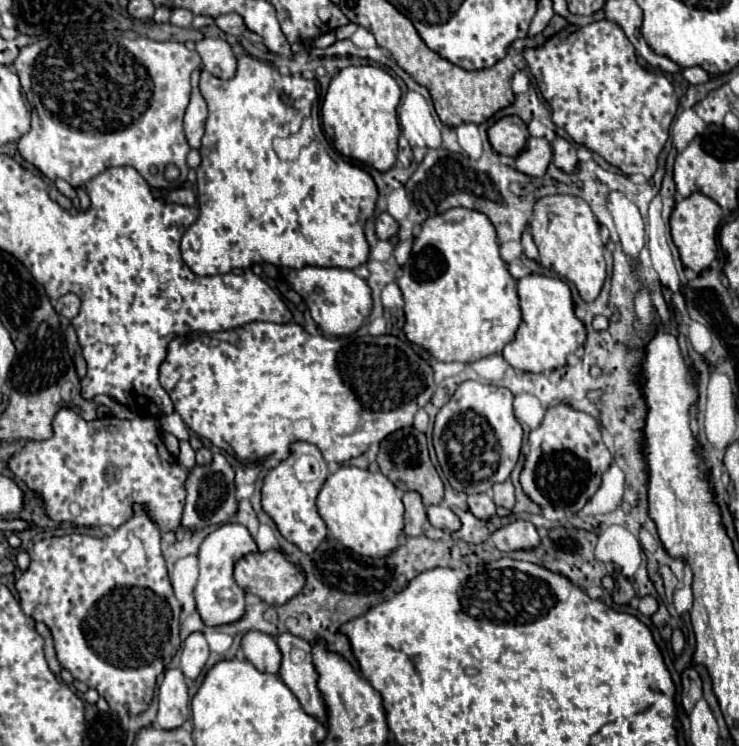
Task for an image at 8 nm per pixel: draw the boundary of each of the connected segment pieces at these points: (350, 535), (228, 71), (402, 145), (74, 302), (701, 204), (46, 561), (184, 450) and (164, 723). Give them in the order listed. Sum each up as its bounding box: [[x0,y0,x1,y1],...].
[[317,466,403,558],[195,36,237,78],[397,135,413,166],[55,294,81,320],[671,192,721,274],[15,506,181,714],[179,440,197,472],[157,668,189,730]]

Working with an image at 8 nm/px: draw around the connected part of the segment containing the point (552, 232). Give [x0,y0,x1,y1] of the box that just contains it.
[529,196,605,300]

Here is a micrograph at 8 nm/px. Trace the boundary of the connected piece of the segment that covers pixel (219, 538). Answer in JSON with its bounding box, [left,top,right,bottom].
[195,524,259,626]

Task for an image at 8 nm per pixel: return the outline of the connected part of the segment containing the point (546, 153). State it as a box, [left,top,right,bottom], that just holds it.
[513,138,551,176]

